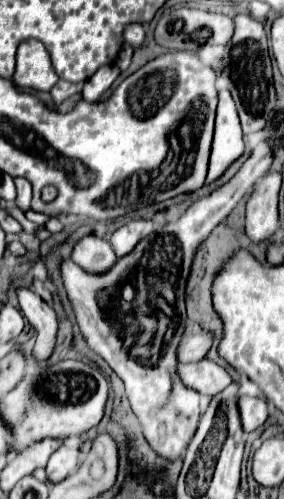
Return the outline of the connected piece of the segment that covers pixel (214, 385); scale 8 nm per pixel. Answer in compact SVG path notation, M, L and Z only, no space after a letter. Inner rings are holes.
M208 358L194 364L178 362L178 372L180 380L184 380L188 388L200 392L206 398L216 396L216 392L222 392L232 382L228 372Z

